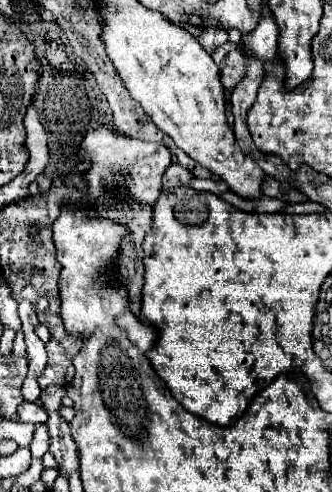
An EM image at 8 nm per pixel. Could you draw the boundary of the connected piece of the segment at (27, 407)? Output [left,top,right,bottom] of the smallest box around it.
[17,401,49,425]

